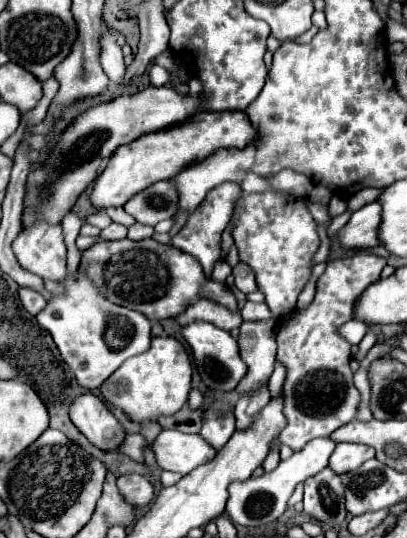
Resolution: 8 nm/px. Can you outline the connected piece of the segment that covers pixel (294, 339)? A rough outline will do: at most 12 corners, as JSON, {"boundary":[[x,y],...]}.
{"boundary":[[384,257],[328,261],[280,319],[280,443],[302,449],[358,413],[338,327]]}

